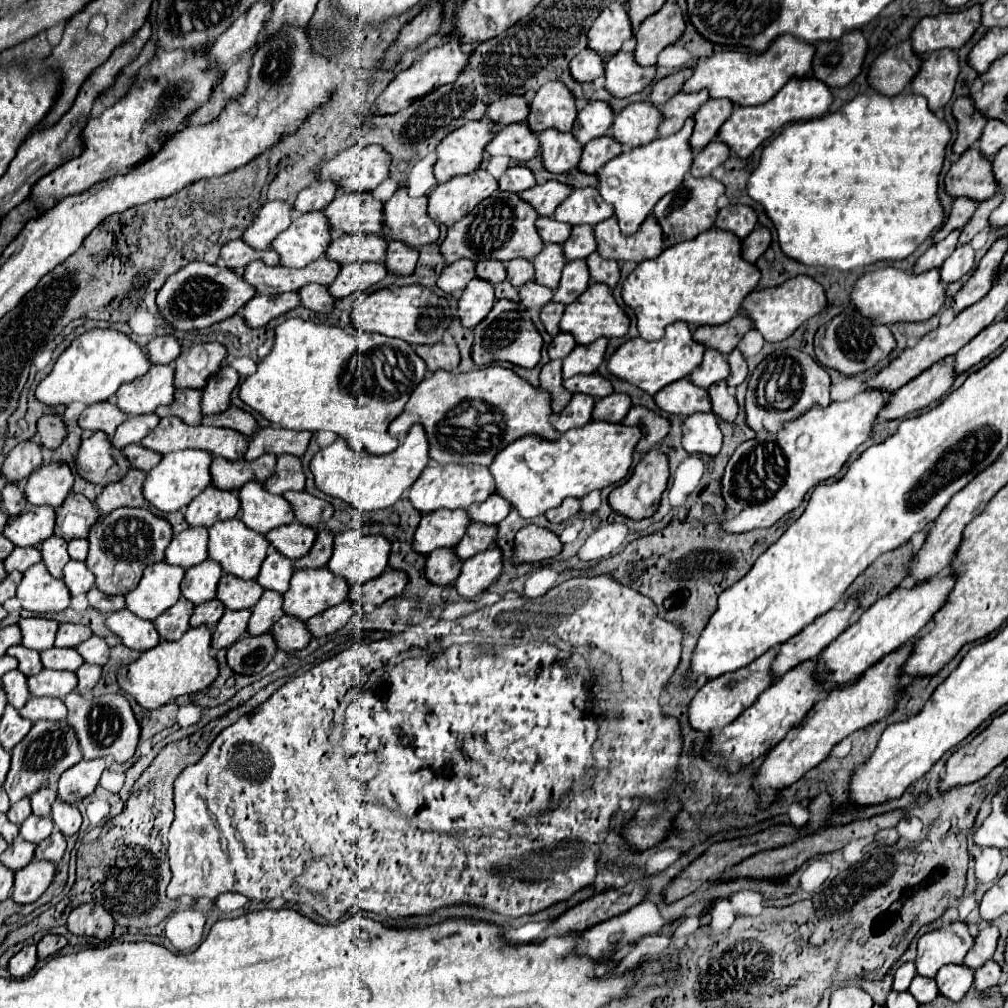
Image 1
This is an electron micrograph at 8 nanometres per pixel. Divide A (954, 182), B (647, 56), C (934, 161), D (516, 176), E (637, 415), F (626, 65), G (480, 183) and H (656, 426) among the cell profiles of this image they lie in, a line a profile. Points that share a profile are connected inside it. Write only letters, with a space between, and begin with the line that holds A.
A
B
C
D
E H
F
G

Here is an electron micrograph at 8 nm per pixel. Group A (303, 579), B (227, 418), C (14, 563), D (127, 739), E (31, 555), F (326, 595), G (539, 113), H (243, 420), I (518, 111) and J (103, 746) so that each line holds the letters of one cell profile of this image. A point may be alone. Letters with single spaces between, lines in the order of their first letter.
A F
B H
C E
D J
G
I

